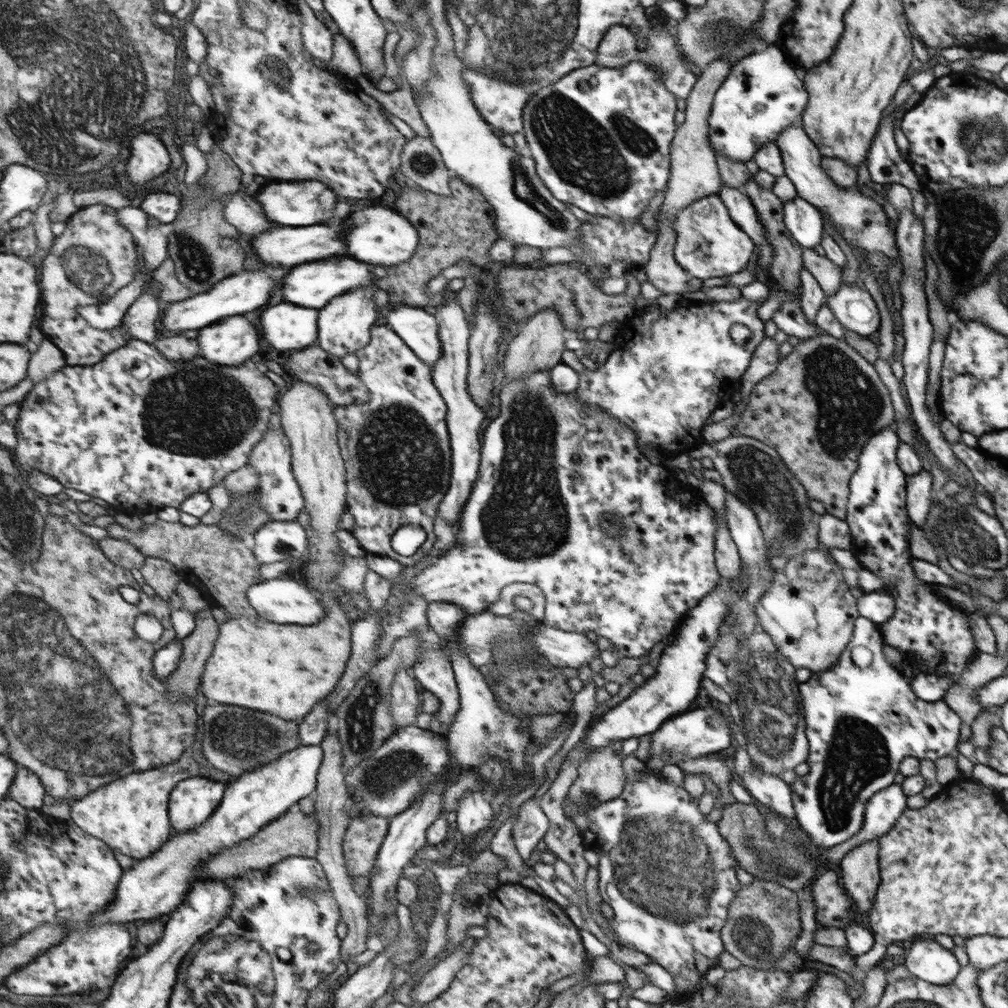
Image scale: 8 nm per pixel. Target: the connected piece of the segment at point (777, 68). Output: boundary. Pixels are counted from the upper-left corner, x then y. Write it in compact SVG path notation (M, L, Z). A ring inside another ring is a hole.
M770 44L735 62L726 80L715 93L707 118L708 142L713 151L728 160L745 163L752 160L759 148L777 142L779 134L799 123L809 96L802 78L778 47Z

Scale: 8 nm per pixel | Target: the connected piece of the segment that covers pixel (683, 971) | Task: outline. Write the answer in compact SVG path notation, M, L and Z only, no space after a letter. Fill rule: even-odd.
M652 776L628 780L620 798L602 802L570 819L584 839L585 850L598 855L598 890L602 901L614 911L614 916L607 919L611 930L607 936L643 952L666 969L676 983L682 984L678 994L667 996L668 1003L676 1000L682 1005L680 995L697 989L698 978L714 968L714 958L718 964L718 958L724 952L720 928L728 922L733 899L743 887L742 876L738 876L738 868L742 866L732 856L728 842L719 834L717 823L706 819L706 815L698 810L697 800L683 786L674 786Z

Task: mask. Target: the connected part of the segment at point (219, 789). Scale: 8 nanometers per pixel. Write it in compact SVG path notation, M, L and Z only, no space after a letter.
M200 776L178 784L170 810L174 812L174 826L182 834L200 828L221 808L226 792L226 784Z

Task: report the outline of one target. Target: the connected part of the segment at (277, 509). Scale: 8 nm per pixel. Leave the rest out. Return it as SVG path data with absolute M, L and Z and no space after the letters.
M270 426L270 431L253 450L251 464L261 474L262 508L271 514L274 521L297 521L298 516L306 511L306 499L293 467L293 442L288 437L283 426L276 429Z

